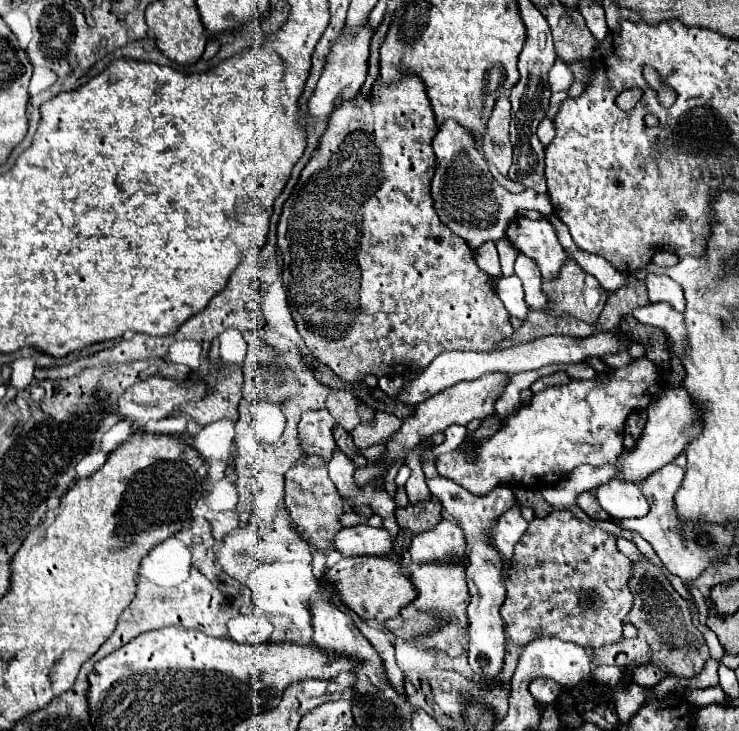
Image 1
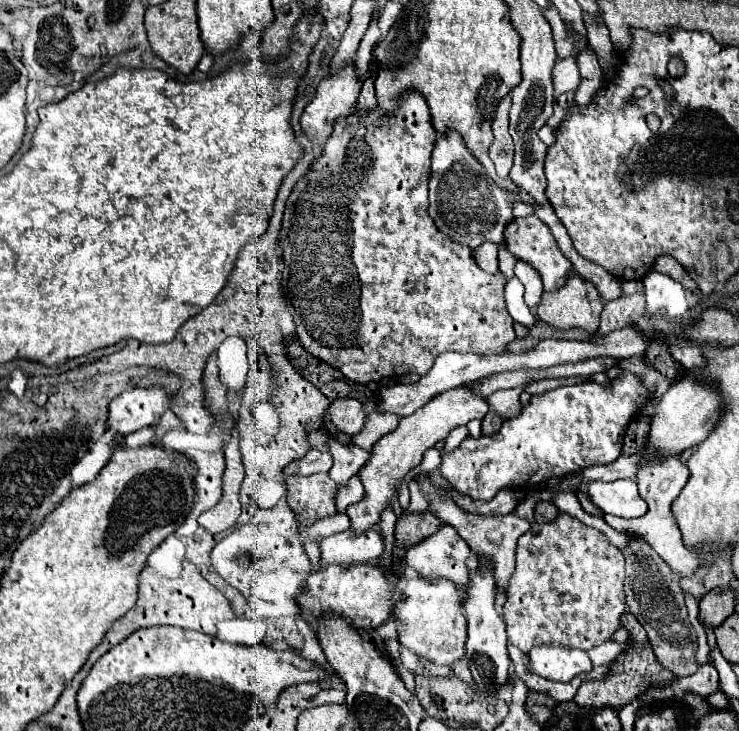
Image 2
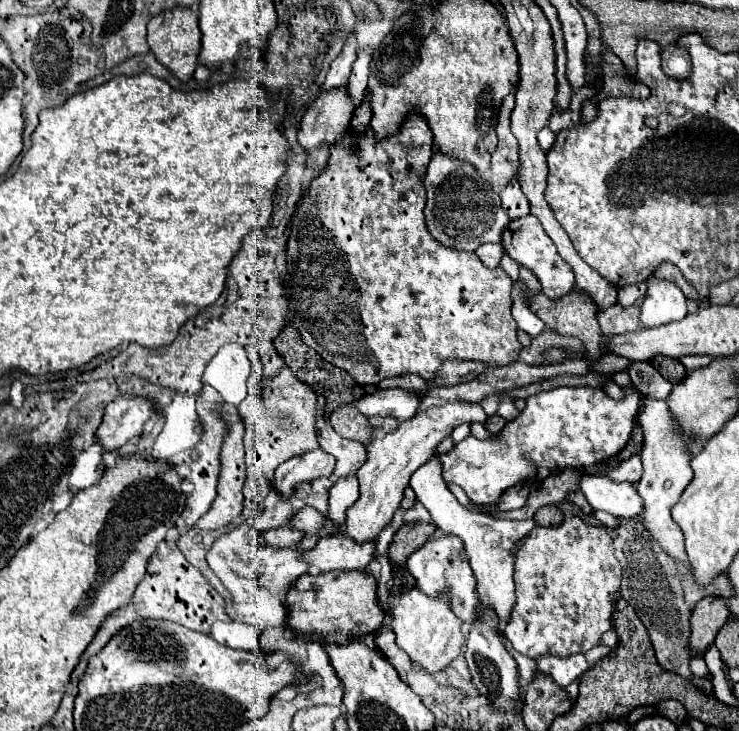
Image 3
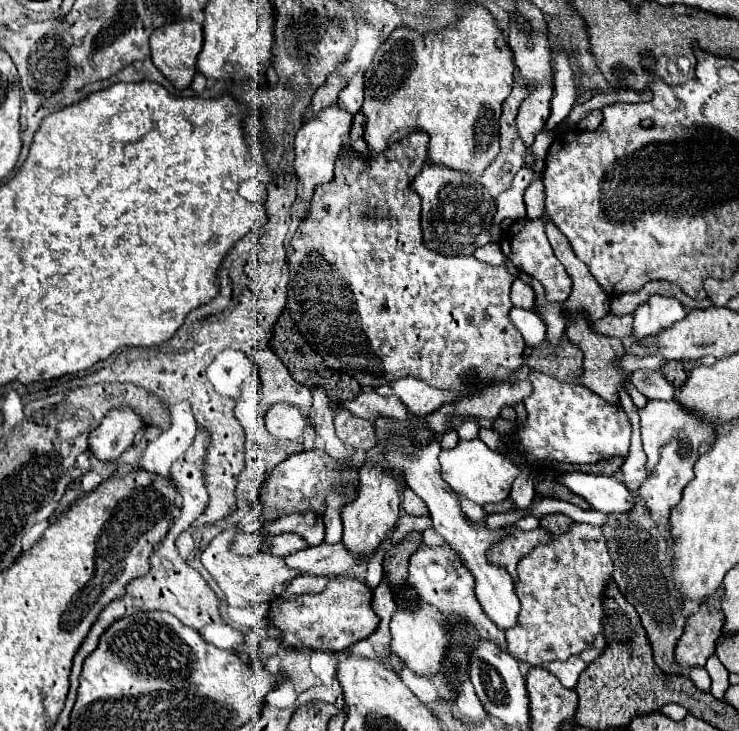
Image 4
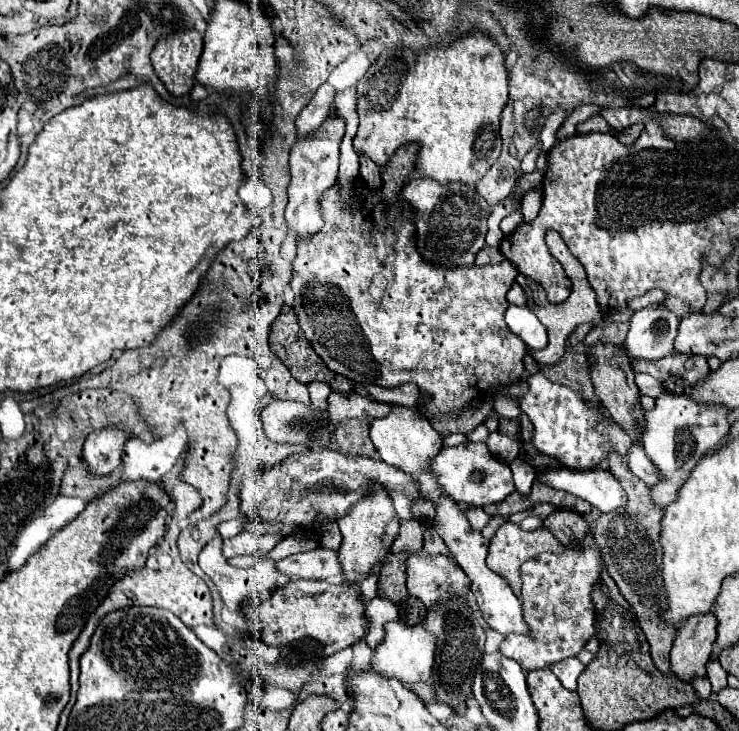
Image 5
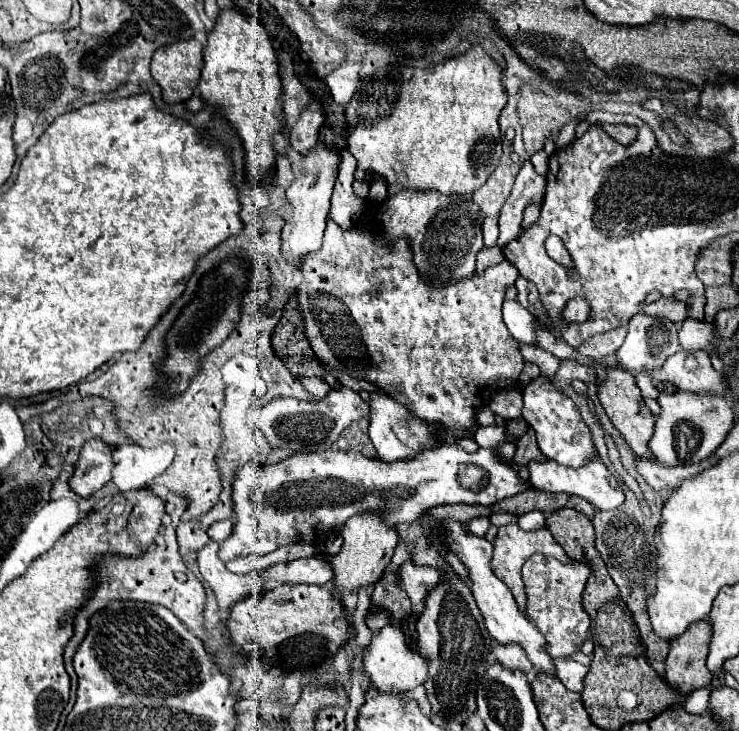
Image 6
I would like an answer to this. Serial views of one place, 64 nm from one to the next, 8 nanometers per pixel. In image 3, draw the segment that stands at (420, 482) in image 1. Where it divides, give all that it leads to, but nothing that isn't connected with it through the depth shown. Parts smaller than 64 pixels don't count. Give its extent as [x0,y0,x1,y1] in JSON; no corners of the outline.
[404,502,430,524]

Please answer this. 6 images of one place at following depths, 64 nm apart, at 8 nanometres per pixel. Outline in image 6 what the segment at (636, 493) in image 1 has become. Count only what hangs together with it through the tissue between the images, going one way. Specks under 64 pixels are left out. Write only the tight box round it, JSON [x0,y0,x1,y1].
[528,460,624,510]

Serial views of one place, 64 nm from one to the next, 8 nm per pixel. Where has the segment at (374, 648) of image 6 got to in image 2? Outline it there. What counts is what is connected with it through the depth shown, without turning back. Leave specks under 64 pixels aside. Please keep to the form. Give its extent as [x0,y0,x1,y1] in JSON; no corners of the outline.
[394,566,466,666]

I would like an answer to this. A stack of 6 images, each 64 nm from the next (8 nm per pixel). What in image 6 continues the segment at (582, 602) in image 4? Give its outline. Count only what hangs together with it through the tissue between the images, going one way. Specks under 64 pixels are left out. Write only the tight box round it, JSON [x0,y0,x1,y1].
[492,554,590,672]

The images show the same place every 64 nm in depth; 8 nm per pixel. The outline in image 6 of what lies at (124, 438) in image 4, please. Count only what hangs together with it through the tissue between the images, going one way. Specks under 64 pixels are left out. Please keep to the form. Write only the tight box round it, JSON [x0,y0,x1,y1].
[68,440,112,498]

